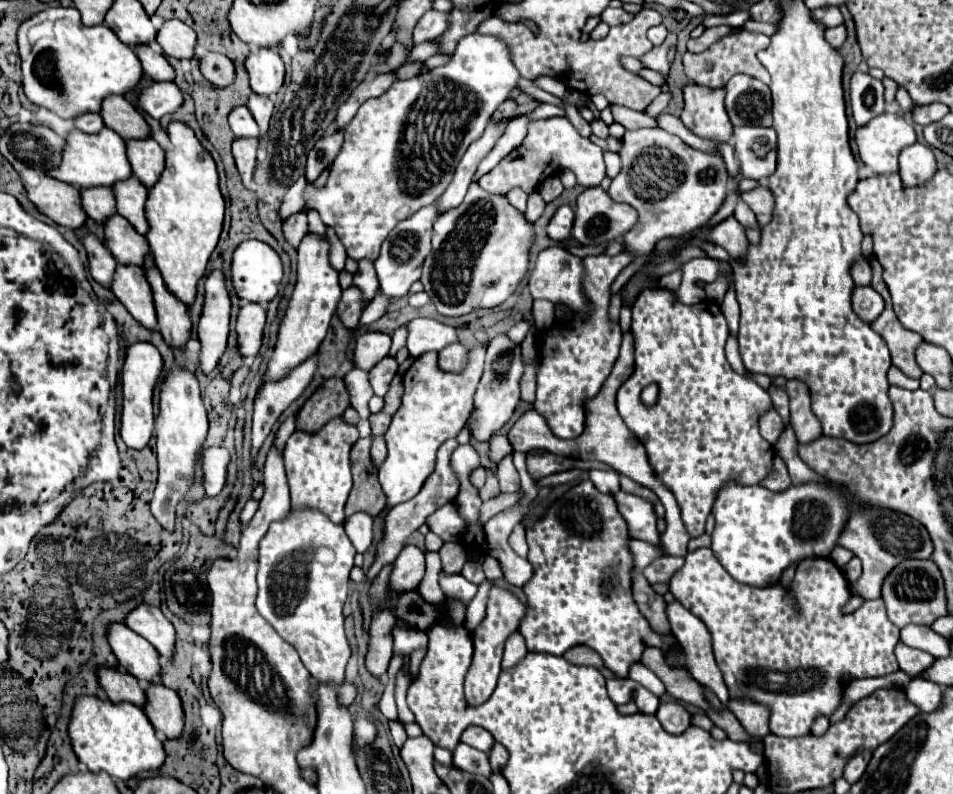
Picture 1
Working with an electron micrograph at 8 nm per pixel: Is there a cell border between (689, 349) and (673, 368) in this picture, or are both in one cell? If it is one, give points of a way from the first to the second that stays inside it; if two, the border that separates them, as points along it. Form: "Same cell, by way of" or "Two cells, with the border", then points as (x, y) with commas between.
Same cell, by way of (678, 358)

